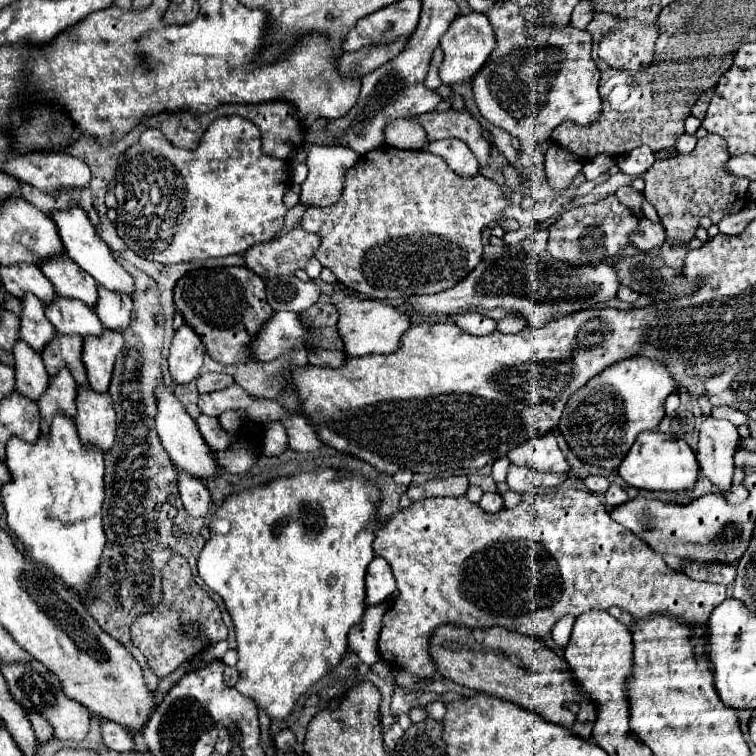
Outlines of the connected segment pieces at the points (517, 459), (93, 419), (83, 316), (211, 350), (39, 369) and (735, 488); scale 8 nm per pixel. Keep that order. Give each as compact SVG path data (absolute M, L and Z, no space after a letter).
M552 433L530 439L528 443L512 449L508 453L508 459L516 465L526 465L544 473L568 473L570 471L570 465L564 459Z
M90 385L78 387L76 427L84 445L92 445L104 455L116 441L116 411L110 395L98 395Z
M58 297L50 305L46 305L46 315L60 335L78 335L86 339L100 337L104 333L104 327L96 313L76 299Z
M214 267L190 271L176 283L174 303L184 321L200 335L208 355L222 365L256 361L250 345L258 331L262 331L262 327L274 315L266 301L264 281L246 267Z
M24 341L16 343L14 347L14 359L16 359L16 391L20 395L26 395L26 399L32 399L38 403L40 395L48 389L50 377L44 371L44 363L36 351L32 351Z
M736 468L732 480L732 489L726 493L726 503L736 505L736 503L744 503L744 499L748 499L748 489L744 487L744 478L744 470Z

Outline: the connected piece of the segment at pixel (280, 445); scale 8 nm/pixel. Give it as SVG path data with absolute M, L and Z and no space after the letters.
M280 421L266 423L266 435L264 435L264 455L278 457L288 449L288 433L286 427Z

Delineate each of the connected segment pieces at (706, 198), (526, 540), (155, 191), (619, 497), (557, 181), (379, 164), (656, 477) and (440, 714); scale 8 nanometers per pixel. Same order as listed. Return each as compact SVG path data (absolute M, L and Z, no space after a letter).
M706 135L704 139L698 139L692 153L658 159L644 173L644 197L658 211L660 221L666 229L666 241L670 245L688 245L688 241L700 227L702 217L708 217L716 225L720 219L738 213L746 205L746 189L750 181L728 173L728 159L730 155L724 139L720 139L718 135Z
M582 489L532 493L516 507L502 509L494 515L484 513L468 497L428 497L398 509L386 525L376 521L374 533L374 553L390 563L398 583L398 597L382 619L378 651L390 667L404 669L416 679L438 673L430 655L430 641L436 627L442 625L468 629L490 629L498 625L542 639L566 615L578 617L584 611L620 607L636 621L666 613L698 627L726 599L724 585L694 581L680 571L672 571L648 543L608 515L598 495Z
M216 119L204 133L202 143L196 151L178 149L160 133L160 129L148 127L142 133L140 141L120 155L120 163L116 169L116 229L120 239L136 255L162 265L236 255L244 253L256 243L274 239L276 233L284 229L286 205L282 197L286 187L288 163L276 157L266 157L260 151L260 131L248 119Z
M612 483L610 489L606 491L604 499L606 499L608 507L618 507L618 505L622 505L622 503L628 501L628 495L626 495L626 491L624 491L620 485L614 485L614 483Z
M552 143L550 151L546 153L546 175L550 179L550 185L556 195L562 195L572 181L572 177L582 169L580 157L560 149L556 143Z
M382 145L362 155L358 163L346 171L340 199L328 207L312 205L306 209L300 227L320 235L322 243L314 257L322 267L330 269L344 287L364 297L390 301L402 295L438 293L464 279L482 261L482 231L498 221L508 205L510 195L482 173L474 175L474 179L460 179L438 155Z
M644 433L638 435L632 451L624 457L624 463L618 467L620 477L626 485L644 489L644 491L670 491L670 493L684 493L692 491L698 483L700 465L694 451L688 447L686 441L680 439L662 439L662 433Z
M442 701L428 703L428 705L426 705L426 711L428 711L428 715L430 715L432 719L442 721L442 719L444 719L444 715L446 715L446 703L442 703Z

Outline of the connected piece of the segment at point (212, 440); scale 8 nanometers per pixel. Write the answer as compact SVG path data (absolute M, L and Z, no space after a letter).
M200 413L200 417L196 419L198 423L198 429L200 433L204 435L206 443L214 449L214 451L220 451L220 449L226 449L230 445L230 441L234 439L232 433L228 431L222 431L220 423L218 423L218 417L208 417L204 413Z

